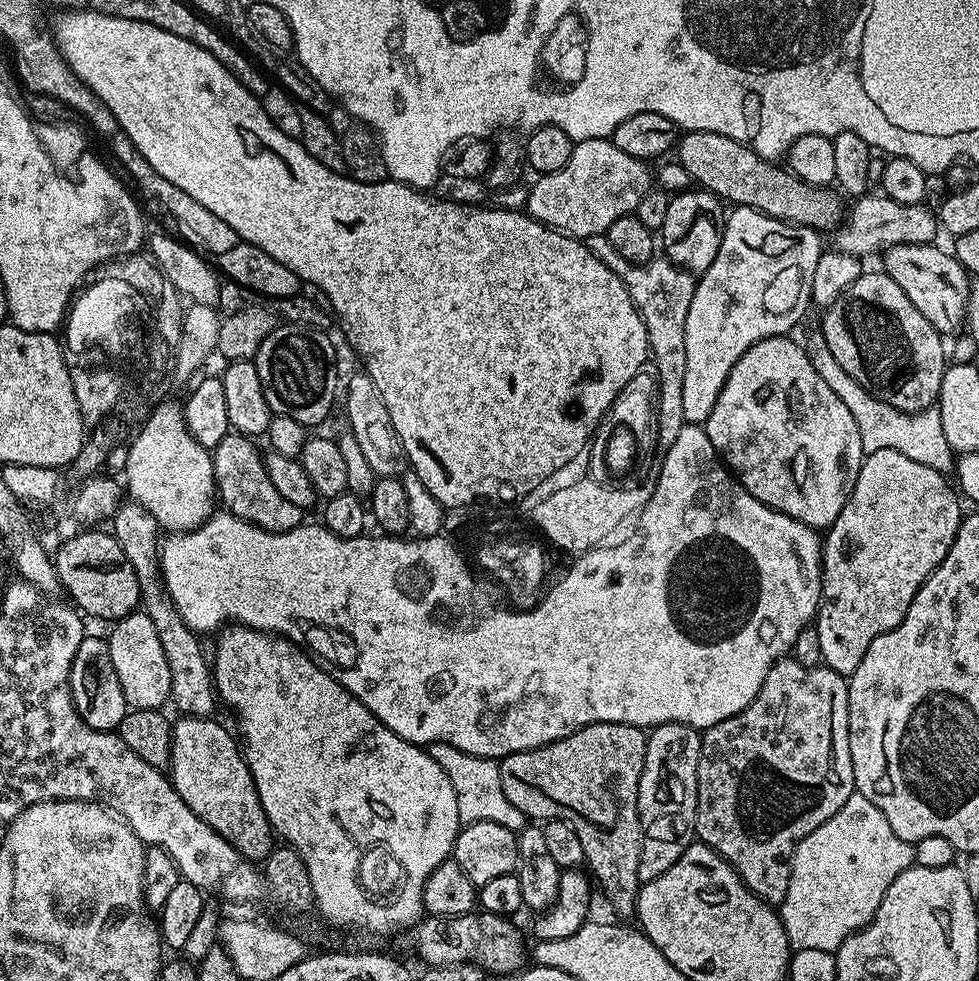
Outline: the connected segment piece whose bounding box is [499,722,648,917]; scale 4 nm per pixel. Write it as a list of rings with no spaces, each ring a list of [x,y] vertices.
[[[598,722],[578,730],[561,740],[550,742],[534,750],[522,750],[499,761],[502,774],[502,794],[518,806],[521,817],[532,822],[561,820],[574,826],[574,834],[582,842],[584,864],[604,891],[608,904],[620,916],[631,917],[636,910],[640,893],[640,815],[638,814],[638,782],[642,778],[642,766],[646,758],[648,737],[645,729],[618,722]]]

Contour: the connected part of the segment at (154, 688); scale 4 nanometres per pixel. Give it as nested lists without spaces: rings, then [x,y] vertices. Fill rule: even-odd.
[[[137,610],[111,625],[112,633],[107,633],[110,662],[114,662],[114,674],[122,685],[122,694],[129,709],[160,710],[169,703],[171,694],[170,664],[147,613]]]

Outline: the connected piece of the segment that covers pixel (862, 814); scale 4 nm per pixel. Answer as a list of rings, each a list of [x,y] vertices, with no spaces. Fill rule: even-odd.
[[[853,792],[850,798],[818,830],[806,834],[792,855],[790,870],[790,886],[786,886],[786,898],[778,905],[778,922],[784,927],[784,938],[787,947],[792,950],[826,950],[835,952],[850,938],[867,926],[874,918],[878,906],[882,906],[882,898],[886,898],[886,890],[890,890],[890,882],[902,874],[902,870],[913,867],[914,848],[894,830],[890,830],[890,822],[886,822],[886,814],[870,802],[861,792]]]

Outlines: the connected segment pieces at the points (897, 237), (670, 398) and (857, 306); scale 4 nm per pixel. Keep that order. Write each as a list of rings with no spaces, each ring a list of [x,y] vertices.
[[[865,194],[855,201],[853,208],[847,209],[839,228],[835,229],[835,251],[845,252],[851,256],[867,258],[876,251],[887,250],[899,244],[931,244],[937,238],[938,216],[928,209],[927,203],[903,204],[894,202],[883,194]]]
[[[607,235],[589,236],[586,243],[590,254],[594,254],[598,262],[606,262],[606,266],[610,266],[610,270],[614,270],[618,278],[622,278],[646,326],[650,356],[654,364],[656,360],[657,368],[654,372],[658,381],[654,404],[654,428],[655,431],[658,430],[657,457],[662,458],[669,452],[670,446],[674,444],[679,431],[686,423],[682,399],[683,379],[686,374],[686,313],[690,310],[690,298],[694,298],[697,277],[667,258],[653,258],[644,261],[643,264],[632,264],[626,258],[622,258],[622,254],[614,250],[614,246],[610,246]]]
[[[861,271],[858,282],[847,288],[839,302],[827,309],[823,316],[822,331],[830,354],[834,354],[838,366],[842,366],[842,370],[846,370],[846,374],[850,374],[850,378],[854,378],[854,382],[858,382],[858,386],[866,389],[875,400],[886,402],[903,412],[925,412],[939,401],[946,367],[941,333],[926,322],[922,310],[906,298],[902,286],[898,286],[887,272]]]

